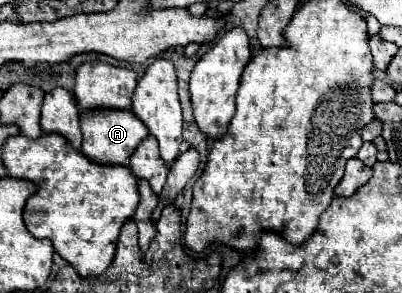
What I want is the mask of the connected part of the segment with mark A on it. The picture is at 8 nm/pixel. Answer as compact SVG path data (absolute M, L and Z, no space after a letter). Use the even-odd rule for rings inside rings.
M94 109L80 115L80 127L82 127L82 147L80 151L88 155L92 161L100 163L128 163L128 157L134 153L138 143L148 135L146 125L132 115L132 111L116 111L116 109Z

